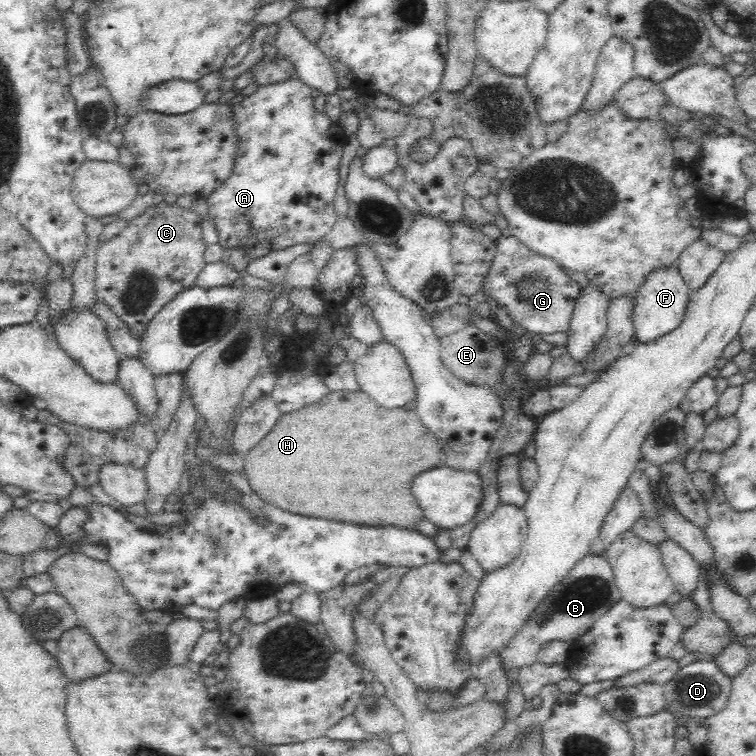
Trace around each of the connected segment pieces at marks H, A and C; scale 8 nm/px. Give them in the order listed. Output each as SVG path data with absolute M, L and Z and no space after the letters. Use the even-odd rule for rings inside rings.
M361 390L330 391L316 404L299 408L298 412L281 413L282 420L278 420L274 428L244 456L244 472L252 491L267 504L272 502L273 506L294 512L298 516L342 520L359 525L418 529L418 522L425 520L425 517L418 500L412 495L410 484L424 470L445 466L448 463L446 453L440 441L426 426L422 426L420 418L412 410L376 408L376 404L372 404L370 397L366 396Z
M300 79L286 80L286 82L278 82L278 84L269 84L261 86L256 89L254 93L244 96L243 100L232 106L232 121L234 121L234 131L236 131L237 150L233 171L230 176L217 188L206 197L208 205L208 213L204 218L209 218L214 223L218 235L218 244L222 248L242 248L250 261L256 258L262 258L269 252L274 250L284 250L290 248L295 244L315 244L321 240L334 228L337 220L336 212L334 211L334 195L340 177L338 170L340 170L340 158L342 158L343 143L346 141L343 131L338 124L334 124L328 119L326 113L318 112L314 106L314 97L312 97L312 87L304 84Z
M162 201L129 220L118 235L98 244L95 254L95 295L128 325L137 339L144 334L150 319L182 290L194 285L198 274L205 268L207 261L203 256L207 244L201 235L203 219L177 203L168 204Z

